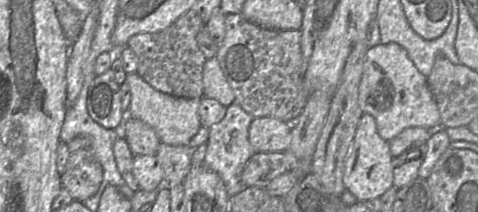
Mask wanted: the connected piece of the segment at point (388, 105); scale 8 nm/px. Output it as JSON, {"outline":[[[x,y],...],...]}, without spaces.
{"outline":[[[397,43],[372,46],[366,54],[359,85],[359,105],[376,120],[379,135],[390,141],[408,127],[441,128],[441,116],[425,77]]]}

